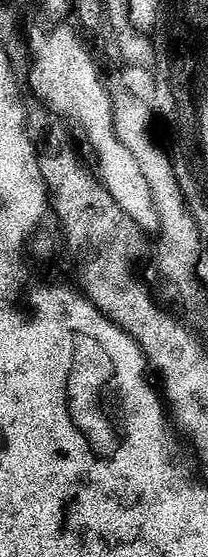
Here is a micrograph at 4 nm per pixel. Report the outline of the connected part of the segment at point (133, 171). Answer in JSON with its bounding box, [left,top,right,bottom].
[26,21,160,233]

